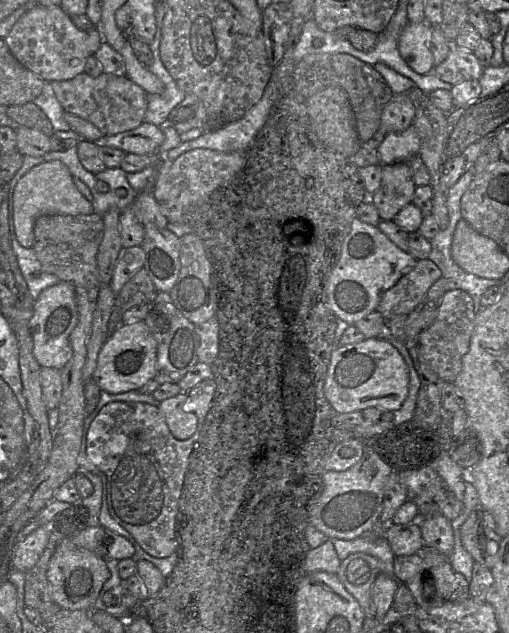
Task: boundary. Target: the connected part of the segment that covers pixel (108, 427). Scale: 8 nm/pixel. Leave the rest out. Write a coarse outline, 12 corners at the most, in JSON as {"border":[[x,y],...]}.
{"border":[[161,410],[87,414],[84,450],[111,516],[149,555],[178,547],[198,440]]}

